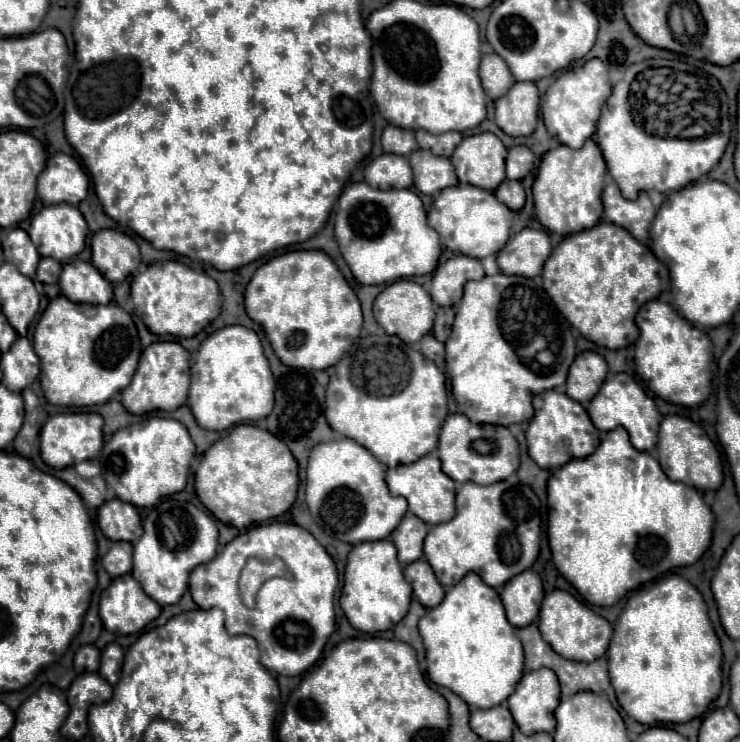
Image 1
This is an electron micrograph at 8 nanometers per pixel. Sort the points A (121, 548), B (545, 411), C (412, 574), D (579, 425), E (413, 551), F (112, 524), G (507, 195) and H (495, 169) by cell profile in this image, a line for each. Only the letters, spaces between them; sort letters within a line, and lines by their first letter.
A
B D
C
E
F
G
H

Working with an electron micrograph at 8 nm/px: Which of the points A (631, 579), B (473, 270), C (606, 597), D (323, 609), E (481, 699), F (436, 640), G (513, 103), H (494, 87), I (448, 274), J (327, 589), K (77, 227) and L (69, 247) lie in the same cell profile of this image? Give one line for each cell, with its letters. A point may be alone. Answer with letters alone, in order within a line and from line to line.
A C
B I
D J
E F
G
H
K L

